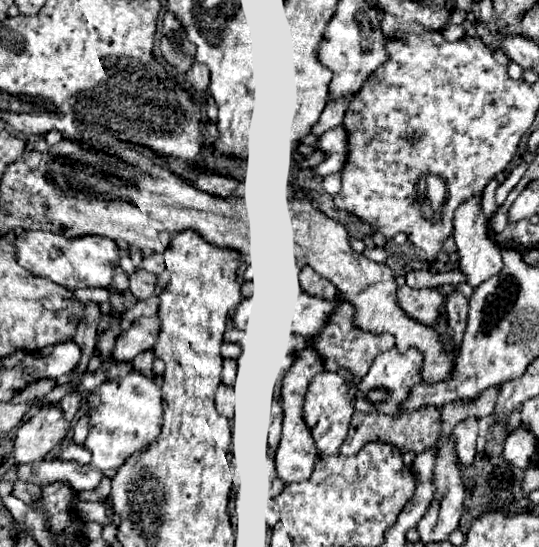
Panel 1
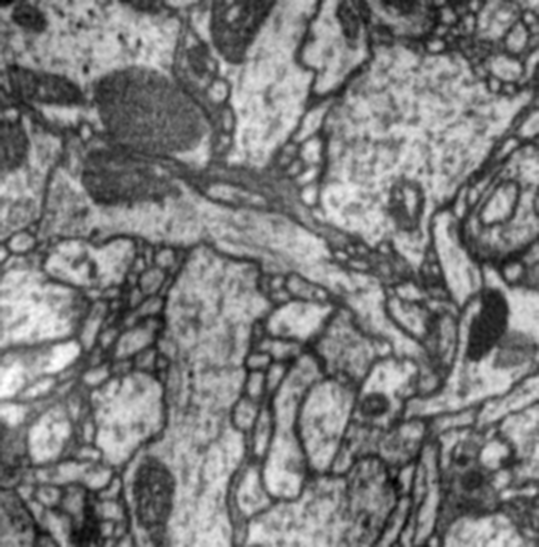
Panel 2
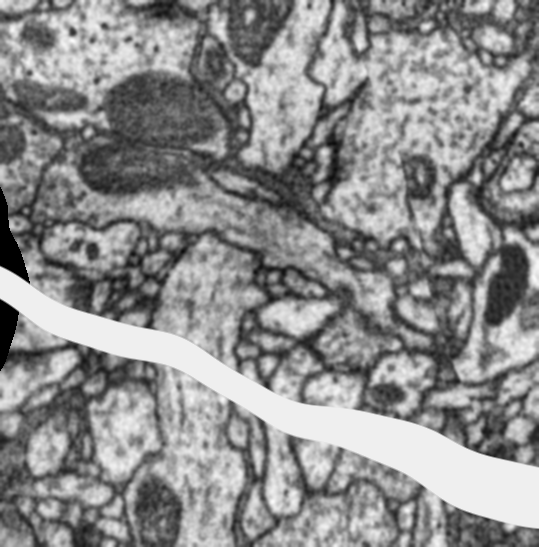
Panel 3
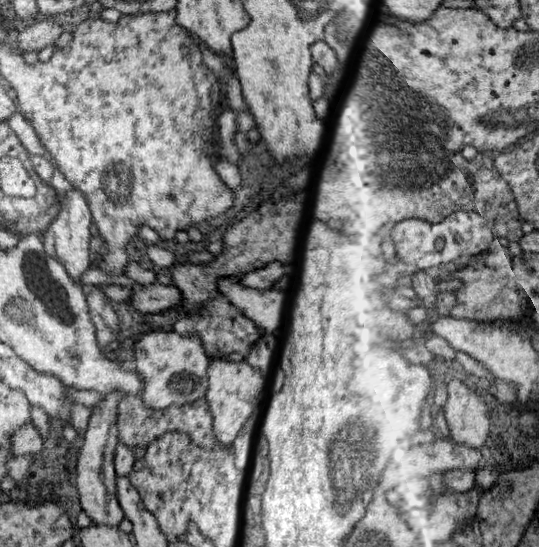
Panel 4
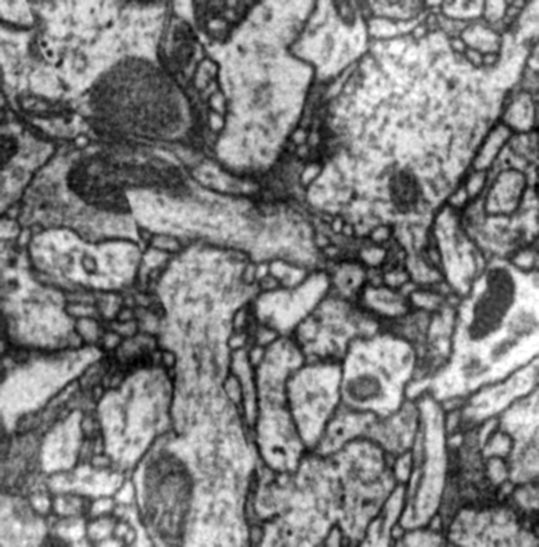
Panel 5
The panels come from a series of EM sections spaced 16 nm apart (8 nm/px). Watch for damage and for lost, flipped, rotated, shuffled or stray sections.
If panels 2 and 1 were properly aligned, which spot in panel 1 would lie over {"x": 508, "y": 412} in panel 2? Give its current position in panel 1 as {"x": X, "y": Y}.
{"x": 526, "y": 399}

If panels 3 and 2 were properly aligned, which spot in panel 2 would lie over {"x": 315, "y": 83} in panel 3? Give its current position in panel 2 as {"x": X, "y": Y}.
{"x": 304, "y": 68}

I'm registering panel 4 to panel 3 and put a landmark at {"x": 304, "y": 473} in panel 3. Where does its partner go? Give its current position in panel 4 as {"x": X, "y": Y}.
{"x": 239, "y": 429}

